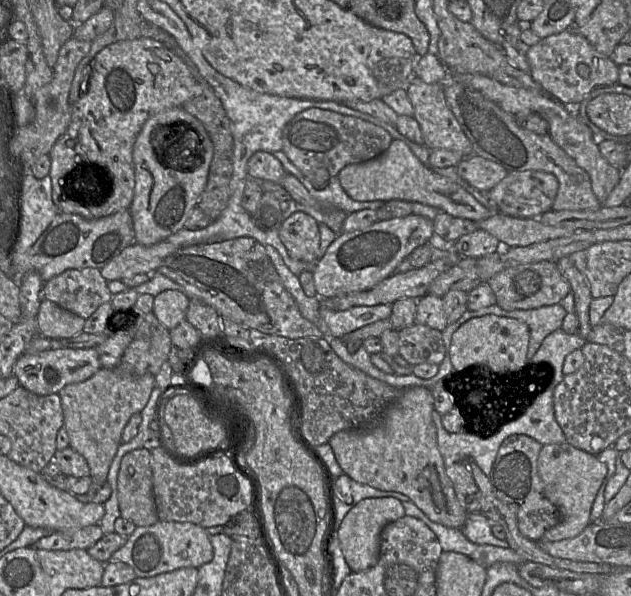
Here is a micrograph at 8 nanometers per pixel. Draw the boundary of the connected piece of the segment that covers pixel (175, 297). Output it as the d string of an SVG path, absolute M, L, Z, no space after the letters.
M165 290L155 296L152 312L168 330L172 330L186 320L190 301L182 291Z

